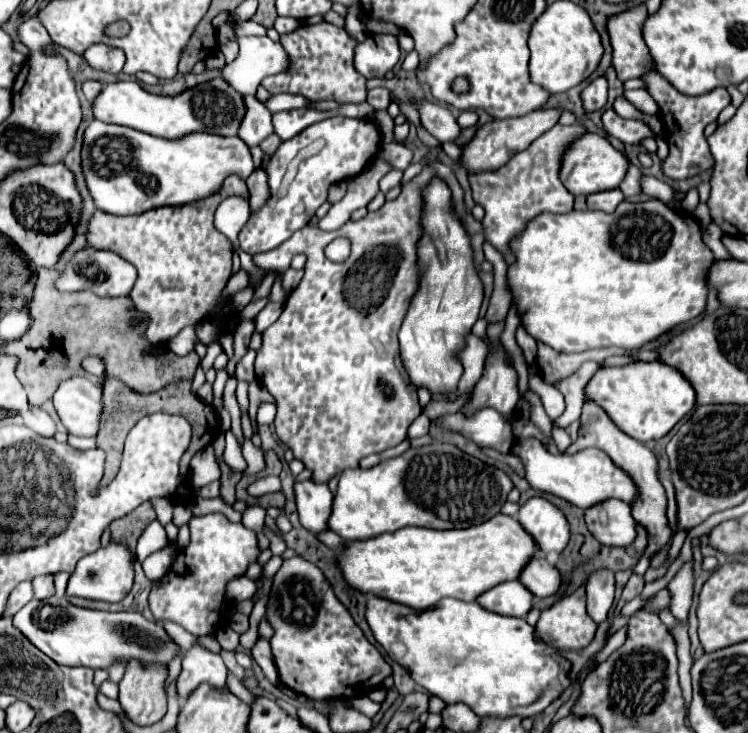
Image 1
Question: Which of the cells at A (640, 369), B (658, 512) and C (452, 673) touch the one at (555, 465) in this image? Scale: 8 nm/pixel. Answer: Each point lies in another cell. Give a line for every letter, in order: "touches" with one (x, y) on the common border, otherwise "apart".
A: apart
B: touches (615, 465)
C: apart

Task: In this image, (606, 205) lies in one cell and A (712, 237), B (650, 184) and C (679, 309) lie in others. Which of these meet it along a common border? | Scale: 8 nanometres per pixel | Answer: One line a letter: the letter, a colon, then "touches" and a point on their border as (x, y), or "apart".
A: apart
B: apart
C: touches (606, 211)

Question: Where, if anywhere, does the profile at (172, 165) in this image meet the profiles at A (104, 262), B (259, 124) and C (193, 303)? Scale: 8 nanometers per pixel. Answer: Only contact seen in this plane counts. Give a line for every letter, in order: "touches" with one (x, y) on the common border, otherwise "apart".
A: apart
B: touches (243, 141)
C: touches (174, 205)

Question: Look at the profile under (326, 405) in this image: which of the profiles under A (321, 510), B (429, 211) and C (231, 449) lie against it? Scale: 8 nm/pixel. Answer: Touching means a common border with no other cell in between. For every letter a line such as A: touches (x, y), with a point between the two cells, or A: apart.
A: touches (318, 482)
B: touches (416, 285)
C: apart

